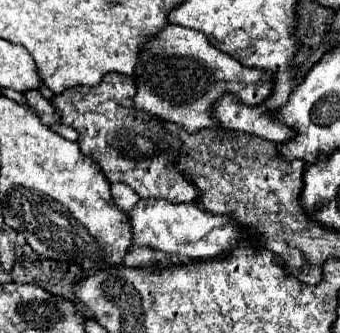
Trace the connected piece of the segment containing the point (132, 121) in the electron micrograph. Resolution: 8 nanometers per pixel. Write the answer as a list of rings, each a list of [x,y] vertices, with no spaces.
[[[110,72],[102,78],[102,82],[94,88],[70,88],[58,96],[54,96],[54,106],[62,112],[62,124],[64,126],[72,126],[74,130],[80,132],[80,150],[82,154],[90,156],[94,162],[100,164],[104,176],[108,178],[108,182],[124,182],[128,186],[132,186],[142,198],[162,198],[174,204],[180,202],[198,202],[200,198],[200,190],[192,184],[190,178],[186,178],[186,174],[182,174],[182,170],[178,170],[176,160],[180,156],[180,148],[182,142],[180,138],[172,136],[164,126],[160,118],[154,118],[152,114],[142,114],[142,110],[134,110],[134,78],[118,74],[118,72]]]

